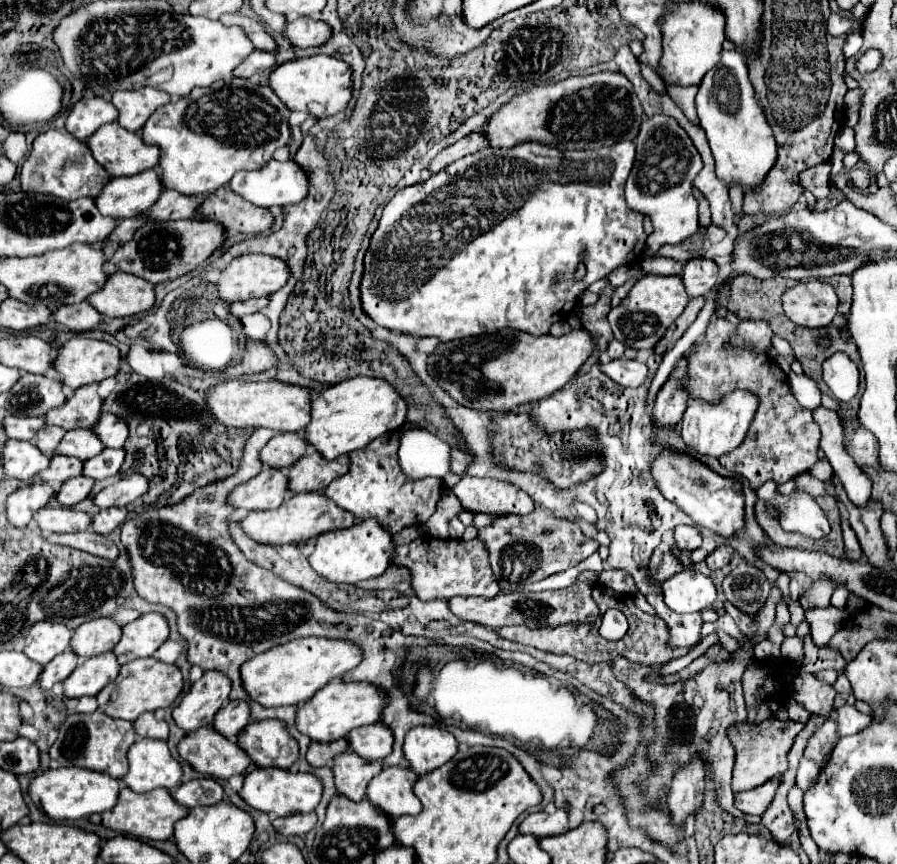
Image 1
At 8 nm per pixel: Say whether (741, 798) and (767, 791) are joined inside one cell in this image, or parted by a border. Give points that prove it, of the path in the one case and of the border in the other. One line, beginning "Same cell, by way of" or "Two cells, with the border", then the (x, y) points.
Same cell, by way of (754, 798)

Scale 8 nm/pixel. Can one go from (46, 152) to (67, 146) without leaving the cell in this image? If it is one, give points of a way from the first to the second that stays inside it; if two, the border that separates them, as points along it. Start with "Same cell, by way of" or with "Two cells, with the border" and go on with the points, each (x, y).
Same cell, by way of (56, 142)

